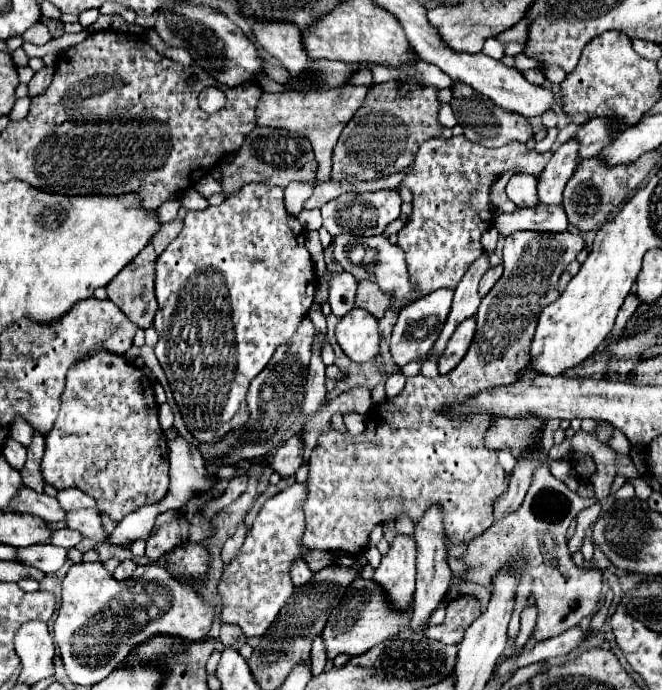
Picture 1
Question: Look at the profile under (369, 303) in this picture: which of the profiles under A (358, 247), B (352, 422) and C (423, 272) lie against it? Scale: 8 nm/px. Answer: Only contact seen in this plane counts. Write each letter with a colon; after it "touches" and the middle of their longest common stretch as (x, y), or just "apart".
A: touches (380, 288)
B: apart
C: apart

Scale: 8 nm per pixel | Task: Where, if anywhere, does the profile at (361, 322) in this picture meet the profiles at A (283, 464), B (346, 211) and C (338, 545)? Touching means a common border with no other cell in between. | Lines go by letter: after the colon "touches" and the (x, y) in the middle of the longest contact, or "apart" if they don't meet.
A: apart
B: apart
C: apart

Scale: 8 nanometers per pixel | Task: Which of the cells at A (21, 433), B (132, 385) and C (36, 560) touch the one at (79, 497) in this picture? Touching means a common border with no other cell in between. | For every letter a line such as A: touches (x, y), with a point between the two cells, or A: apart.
A: apart
B: touches (83, 492)
C: apart

